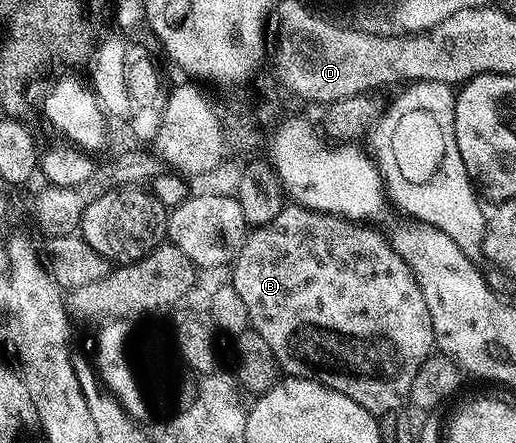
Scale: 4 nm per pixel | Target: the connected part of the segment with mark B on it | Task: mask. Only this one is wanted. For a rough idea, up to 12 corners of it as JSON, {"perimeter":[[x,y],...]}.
{"perimeter":[[288,205],[229,283],[284,376],[376,417],[436,350],[375,225]]}

